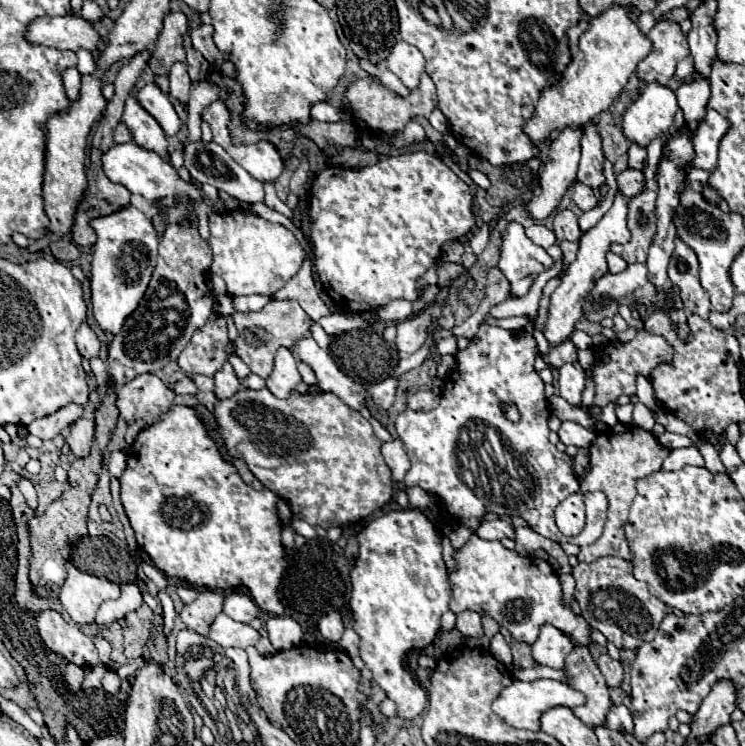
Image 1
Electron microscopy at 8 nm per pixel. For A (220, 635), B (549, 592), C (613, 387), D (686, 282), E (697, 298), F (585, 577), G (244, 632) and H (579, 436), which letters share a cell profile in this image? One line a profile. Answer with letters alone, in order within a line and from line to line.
A G
B
C
D E
F
H

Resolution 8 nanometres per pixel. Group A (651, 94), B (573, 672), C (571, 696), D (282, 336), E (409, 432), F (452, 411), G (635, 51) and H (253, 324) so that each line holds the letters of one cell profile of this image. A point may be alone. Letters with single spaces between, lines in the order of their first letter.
A
B
C
D H
E F
G

